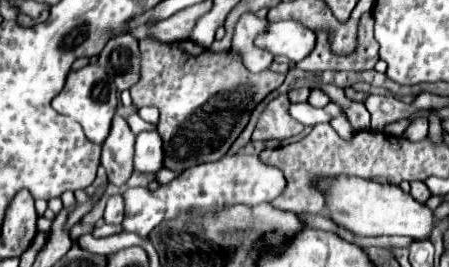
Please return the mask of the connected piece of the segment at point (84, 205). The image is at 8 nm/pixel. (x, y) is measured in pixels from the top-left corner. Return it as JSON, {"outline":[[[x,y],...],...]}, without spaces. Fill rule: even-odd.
{"outline":[[[77,190],[74,192],[75,198],[77,198],[77,206],[75,206],[75,210],[69,214],[69,218],[67,218],[67,226],[65,226],[65,230],[71,230],[71,226],[73,224],[77,224],[91,208],[93,208],[93,202],[91,202],[91,196],[85,192],[85,190]]]}

